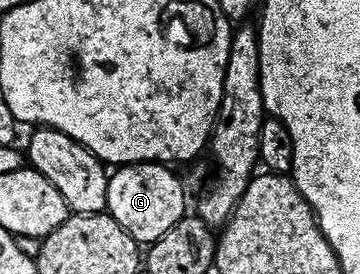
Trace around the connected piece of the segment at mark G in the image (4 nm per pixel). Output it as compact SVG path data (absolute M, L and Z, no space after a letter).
M136 161L133 165L118 166L107 178L106 212L137 242L150 243L157 240L185 216L183 185L167 169L170 168L166 164L157 161Z

